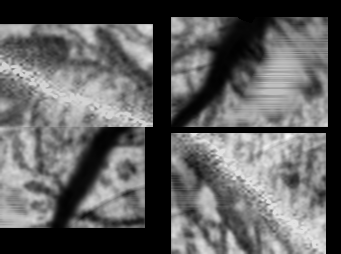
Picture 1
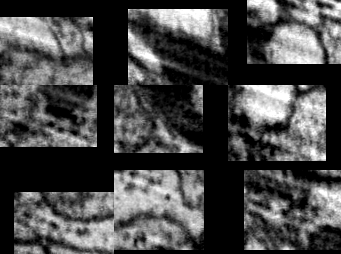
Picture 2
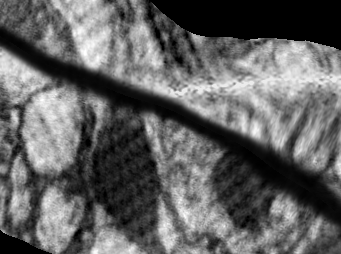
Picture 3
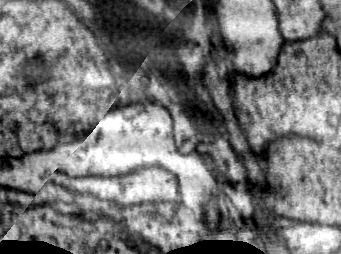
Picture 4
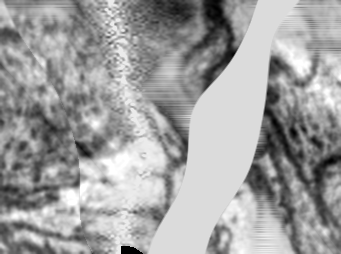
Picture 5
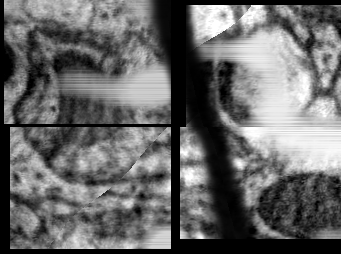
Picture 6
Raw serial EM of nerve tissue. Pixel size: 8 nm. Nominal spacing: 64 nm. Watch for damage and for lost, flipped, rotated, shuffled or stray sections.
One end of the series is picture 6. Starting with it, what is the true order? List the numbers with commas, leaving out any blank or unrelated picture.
6, 3, 2, 4, 5, 1

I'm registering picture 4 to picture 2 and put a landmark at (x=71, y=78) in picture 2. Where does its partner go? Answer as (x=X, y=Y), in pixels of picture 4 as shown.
(x=44, y=23)

